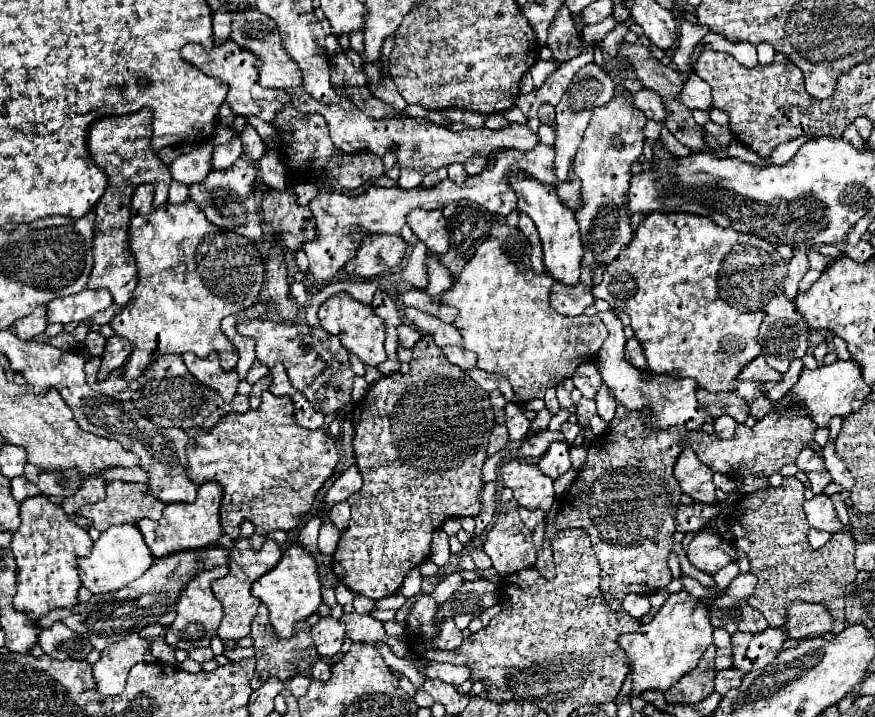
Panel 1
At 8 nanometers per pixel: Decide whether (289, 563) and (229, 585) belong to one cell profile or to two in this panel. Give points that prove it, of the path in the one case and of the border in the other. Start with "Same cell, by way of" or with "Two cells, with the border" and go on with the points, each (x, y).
Two cells, with the border (261, 603), (252, 594), (252, 584), (260, 576), (276, 567), (276, 564), (278, 564), (282, 557), (282, 552)

